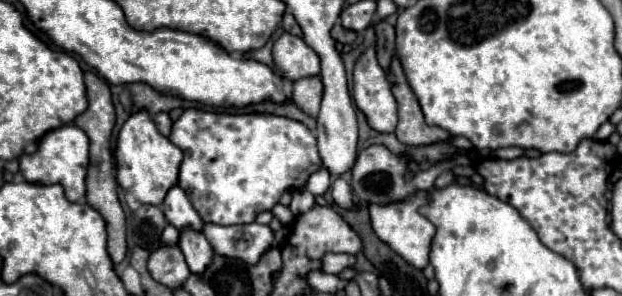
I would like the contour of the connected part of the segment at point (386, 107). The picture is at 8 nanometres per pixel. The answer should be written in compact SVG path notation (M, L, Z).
M367 48L355 64L353 98L377 132L393 132L397 126L397 104L383 68L377 64L375 48Z

